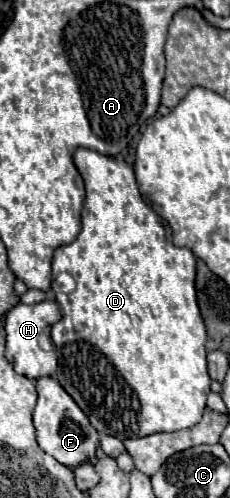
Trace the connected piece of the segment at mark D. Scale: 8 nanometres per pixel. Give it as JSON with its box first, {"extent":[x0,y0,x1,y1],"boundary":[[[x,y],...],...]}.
{"extent":[51,149,211,441],"boundary":[[[77,149],[73,159],[85,181],[87,195],[85,195],[85,205],[81,211],[81,233],[77,235],[77,239],[73,243],[55,251],[51,265],[51,288],[57,295],[57,303],[61,305],[61,311],[63,311],[61,321],[57,321],[51,327],[51,337],[53,337],[55,349],[57,349],[57,357],[59,357],[59,367],[57,367],[55,377],[63,385],[63,389],[67,389],[67,393],[71,393],[71,397],[75,397],[75,403],[79,405],[79,409],[83,409],[83,413],[87,413],[87,419],[91,421],[91,425],[95,425],[95,429],[99,433],[113,435],[121,441],[131,439],[131,437],[147,437],[151,433],[171,433],[171,431],[193,427],[201,421],[203,411],[205,411],[205,401],[211,391],[209,389],[211,377],[207,373],[207,361],[205,361],[207,331],[205,331],[205,323],[201,319],[197,297],[195,297],[195,257],[189,249],[173,245],[171,229],[153,209],[149,209],[145,205],[145,201],[137,189],[135,173],[127,163],[115,161],[107,155],[101,155],[91,149]]]}

